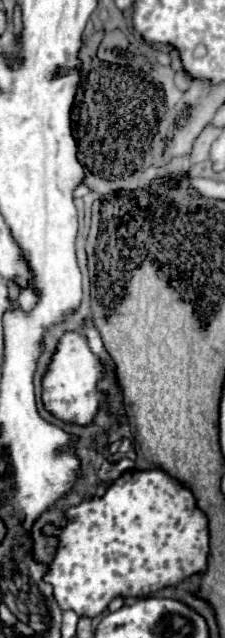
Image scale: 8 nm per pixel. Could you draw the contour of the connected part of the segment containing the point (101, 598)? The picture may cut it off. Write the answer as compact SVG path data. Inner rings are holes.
M129 470L105 492L105 496L69 508L67 516L69 524L63 530L45 526L45 532L59 536L61 542L45 576L55 588L55 598L61 610L71 608L79 616L95 618L115 596L147 596L205 570L209 552L205 514L195 506L191 490L163 470Z

